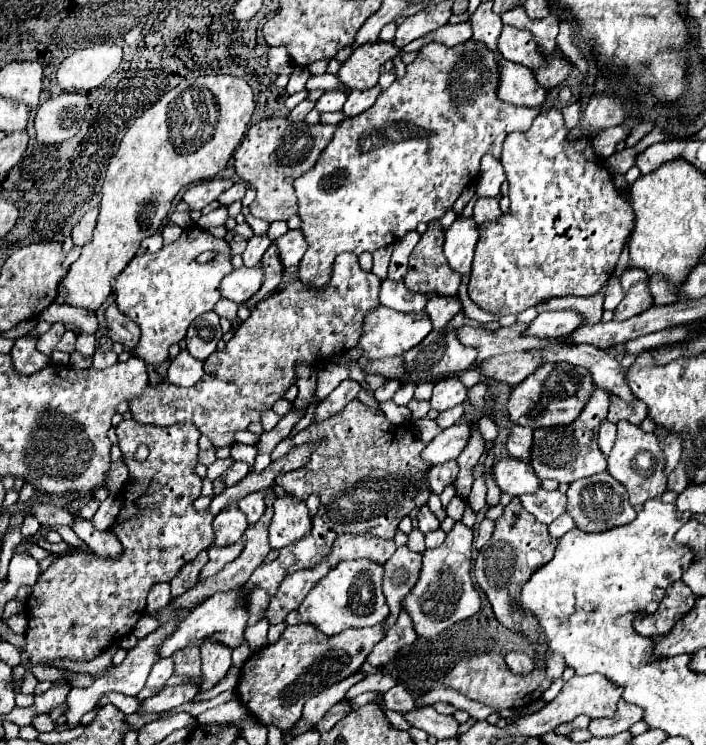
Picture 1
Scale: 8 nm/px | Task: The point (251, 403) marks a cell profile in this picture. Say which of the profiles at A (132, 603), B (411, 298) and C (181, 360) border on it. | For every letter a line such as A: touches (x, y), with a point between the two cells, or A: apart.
A: touches (169, 425)
B: touches (379, 292)
C: touches (185, 386)

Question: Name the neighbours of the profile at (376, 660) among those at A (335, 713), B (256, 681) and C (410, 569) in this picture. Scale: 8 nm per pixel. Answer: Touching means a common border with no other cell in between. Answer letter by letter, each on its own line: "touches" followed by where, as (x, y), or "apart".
A: apart
B: touches (372, 649)
C: touches (395, 621)

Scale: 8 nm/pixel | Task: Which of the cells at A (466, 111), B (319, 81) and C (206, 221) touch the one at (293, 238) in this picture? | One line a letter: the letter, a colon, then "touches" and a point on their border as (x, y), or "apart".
A: touches (306, 247)
B: apart
C: apart

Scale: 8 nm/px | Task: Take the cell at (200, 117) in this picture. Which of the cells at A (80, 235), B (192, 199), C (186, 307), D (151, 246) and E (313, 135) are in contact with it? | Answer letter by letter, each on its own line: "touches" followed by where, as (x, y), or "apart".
A: touches (94, 228)
B: touches (200, 181)
C: touches (123, 270)
D: touches (143, 239)
E: touches (241, 140)

